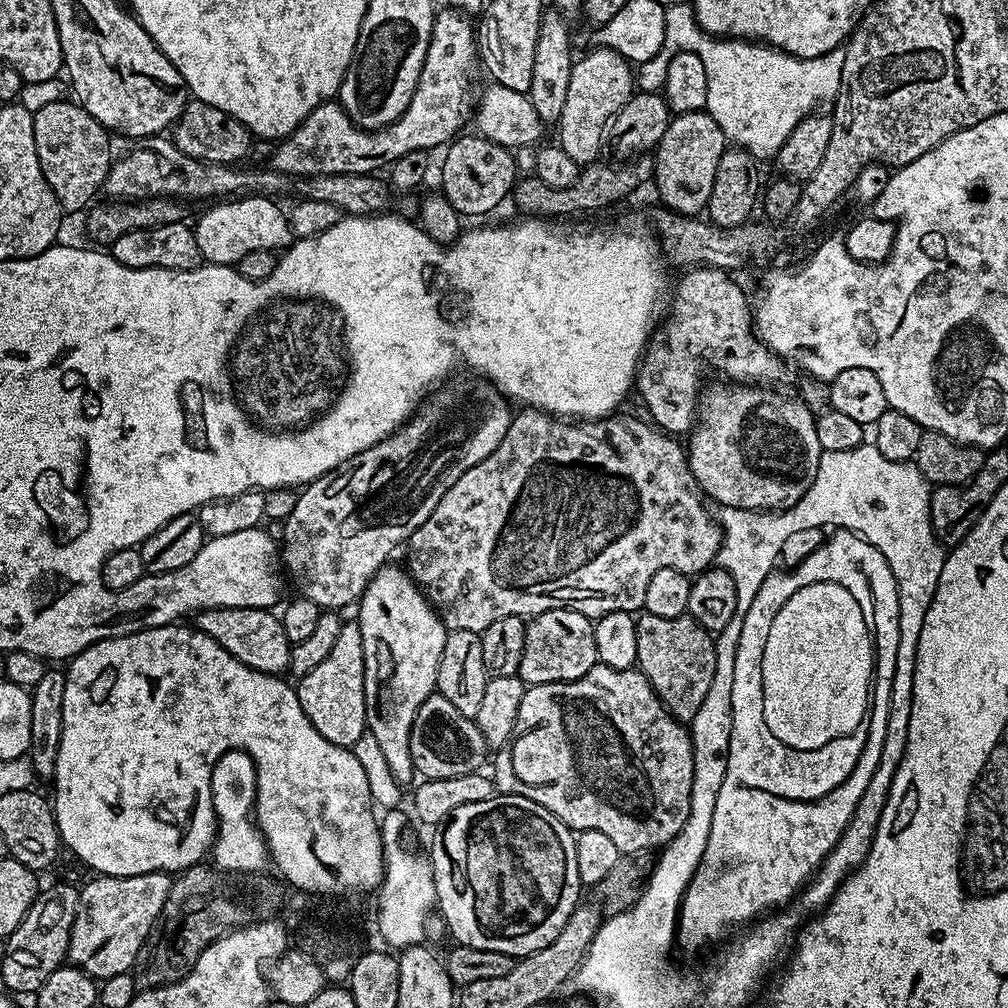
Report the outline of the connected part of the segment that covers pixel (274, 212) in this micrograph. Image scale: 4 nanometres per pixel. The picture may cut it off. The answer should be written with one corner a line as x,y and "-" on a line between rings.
244,194
239,198
228,198
223,202
216,202
211,205
209,212
200,216
200,221
194,224
196,241
200,255
209,264
226,264
229,266
239,265
240,259
250,250
284,250
293,243
292,226
289,217
279,208
275,199
255,194

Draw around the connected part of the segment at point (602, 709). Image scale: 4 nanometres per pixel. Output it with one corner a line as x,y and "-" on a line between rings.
596,663
589,672
582,678
577,680
559,680
553,684
534,684
525,687
524,697
522,702
518,706
518,718
514,722
514,730
512,731
512,739
505,742
500,748
495,749
494,760
496,756
496,776
494,775
494,784
497,789
505,796
521,796
522,798
530,798
530,802
538,802
538,806
546,806
546,810
550,810
550,814
554,814
560,823
565,824
569,830
575,830
576,832
585,832
586,830
602,830
602,834
606,834
607,837
614,841
614,846
618,846
621,853
624,854
640,854
643,848
656,848
668,843
677,836
682,830
682,826
686,822
689,810
689,796
692,789
692,774
694,772
694,766
692,762
692,733
681,721
675,720
667,708
660,703
660,699
656,696
656,691
650,686
650,682
643,676
643,674
635,667
630,667
622,670
614,670
610,666
605,664

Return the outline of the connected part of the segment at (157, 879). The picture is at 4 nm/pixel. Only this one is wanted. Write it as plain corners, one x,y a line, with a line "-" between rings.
151,872
137,876
96,874
91,878
93,880
85,888
79,889
80,913
74,918
67,959
88,976
103,982
114,978
114,974
131,972
138,954
144,951
144,943
153,935
154,929
161,919
164,904
168,901
168,892
172,889
173,877
166,872

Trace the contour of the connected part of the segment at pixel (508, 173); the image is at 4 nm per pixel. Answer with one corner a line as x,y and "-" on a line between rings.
481,134
461,135
451,141
443,153
444,165
440,168
442,195
454,206
461,217
484,216
492,212
503,200
509,199
510,193
518,179
516,160
511,151
495,144

